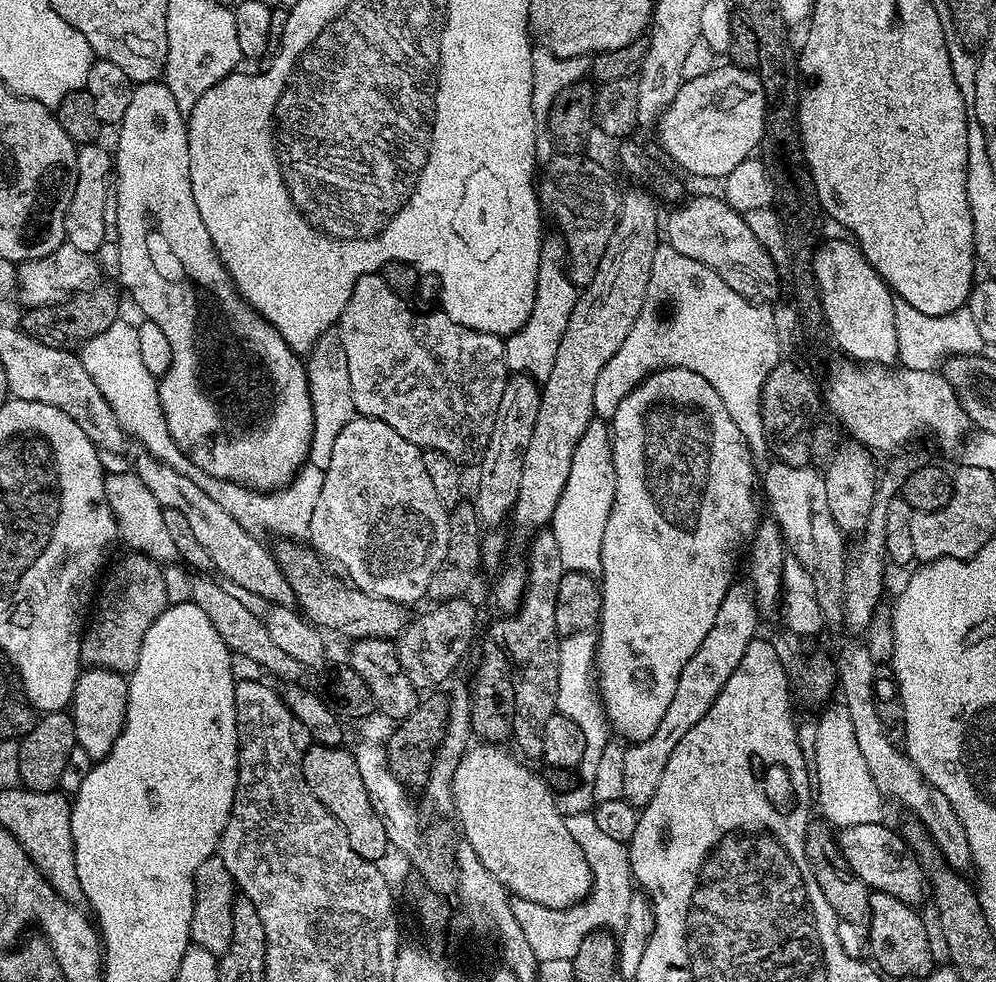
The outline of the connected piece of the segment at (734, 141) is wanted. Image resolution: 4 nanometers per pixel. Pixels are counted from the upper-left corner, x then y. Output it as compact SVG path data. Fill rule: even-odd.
M717 66L710 74L702 74L702 78L685 80L674 102L670 102L670 106L660 115L658 133L660 132L660 144L664 147L665 154L678 167L685 168L696 176L727 178L734 166L749 159L759 149L764 133L766 98L759 75L750 68L727 67Z

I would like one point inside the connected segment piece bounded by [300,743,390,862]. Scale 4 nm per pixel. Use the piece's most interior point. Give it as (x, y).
(332, 773)

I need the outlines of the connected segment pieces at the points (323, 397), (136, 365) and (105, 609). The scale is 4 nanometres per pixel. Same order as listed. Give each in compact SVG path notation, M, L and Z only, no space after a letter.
M329 330L316 339L311 351L307 353L305 371L308 373L308 389L311 392L312 432L311 445L308 447L308 462L323 472L330 466L334 452L335 439L342 427L357 415L350 394L350 370L347 369L346 352L342 348L339 333Z
M116 320L114 326L82 345L78 352L82 366L86 366L86 374L94 378L94 386L98 386L102 398L110 402L121 428L131 439L133 436L141 444L139 447L143 451L149 452L158 462L170 466L170 470L199 481L202 476L200 467L180 449L178 442L174 442L170 430L166 430L166 418L160 405L160 385L157 377L146 370L138 346L138 334L135 327L131 323L128 325L126 320Z
M143 554L128 555L132 556L122 557L113 566L112 573L110 573L110 568L99 585L94 611L87 621L86 631L80 641L80 658L88 668L109 668L110 671L121 674L133 672L138 666L138 654L142 650L142 642L146 638L146 630L150 630L153 622L161 616L165 608L169 607L168 588L164 585L163 574L160 573L161 565Z

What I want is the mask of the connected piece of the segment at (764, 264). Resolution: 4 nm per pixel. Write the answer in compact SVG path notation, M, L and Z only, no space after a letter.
M719 195L716 196L696 196L692 201L689 199L687 202L673 207L669 211L672 213L669 214L668 220L666 216L667 243L672 244L674 250L678 250L680 254L686 254L688 258L694 258L698 262L710 266L710 270L717 272L726 282L726 286L738 290L738 294L742 294L748 300L772 302L772 299L780 292L780 280L776 277L777 261L772 259L772 255L765 250L762 242L758 238L754 238L754 230L750 230L743 215L734 211L727 200Z

